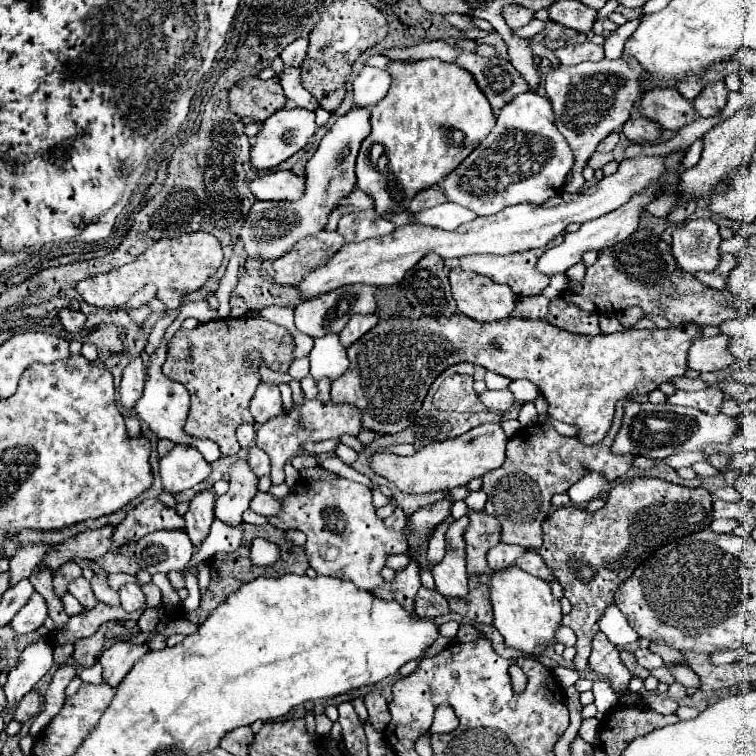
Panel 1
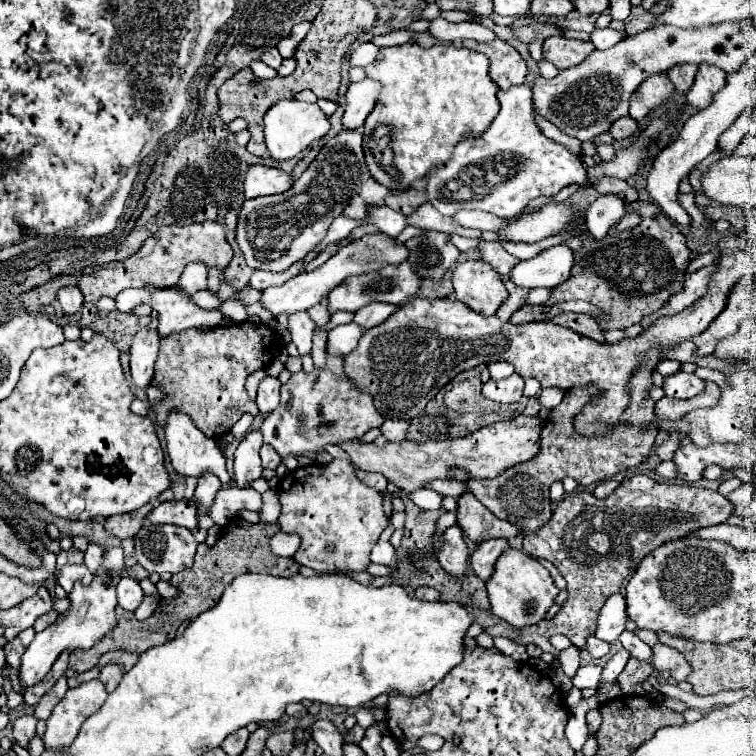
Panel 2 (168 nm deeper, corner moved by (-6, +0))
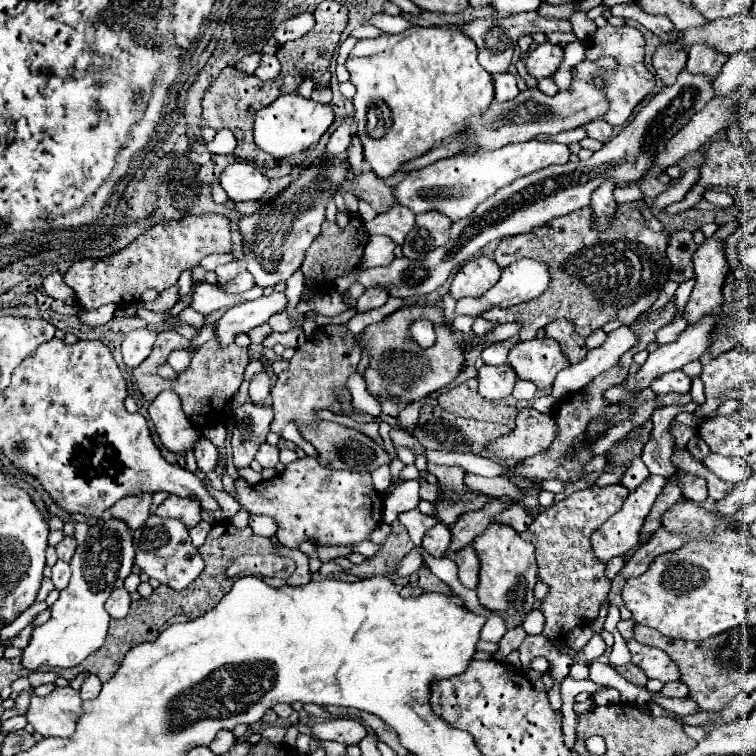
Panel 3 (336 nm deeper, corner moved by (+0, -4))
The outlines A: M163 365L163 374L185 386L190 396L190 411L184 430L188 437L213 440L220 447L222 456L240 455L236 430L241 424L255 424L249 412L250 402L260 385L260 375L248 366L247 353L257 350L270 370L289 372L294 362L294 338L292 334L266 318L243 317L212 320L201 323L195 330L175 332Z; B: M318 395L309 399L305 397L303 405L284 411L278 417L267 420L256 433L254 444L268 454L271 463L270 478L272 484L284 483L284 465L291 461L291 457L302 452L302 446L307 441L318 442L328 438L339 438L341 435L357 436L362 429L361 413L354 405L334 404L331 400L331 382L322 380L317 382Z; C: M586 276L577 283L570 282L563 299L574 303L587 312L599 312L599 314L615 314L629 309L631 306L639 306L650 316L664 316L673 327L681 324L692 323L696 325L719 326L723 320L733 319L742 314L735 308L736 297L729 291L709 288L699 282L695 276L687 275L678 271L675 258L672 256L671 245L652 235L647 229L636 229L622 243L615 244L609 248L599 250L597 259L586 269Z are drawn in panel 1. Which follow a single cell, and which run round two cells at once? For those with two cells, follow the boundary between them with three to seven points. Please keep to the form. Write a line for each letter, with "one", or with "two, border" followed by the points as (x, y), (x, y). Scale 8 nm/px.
A: one
B: one
C: one

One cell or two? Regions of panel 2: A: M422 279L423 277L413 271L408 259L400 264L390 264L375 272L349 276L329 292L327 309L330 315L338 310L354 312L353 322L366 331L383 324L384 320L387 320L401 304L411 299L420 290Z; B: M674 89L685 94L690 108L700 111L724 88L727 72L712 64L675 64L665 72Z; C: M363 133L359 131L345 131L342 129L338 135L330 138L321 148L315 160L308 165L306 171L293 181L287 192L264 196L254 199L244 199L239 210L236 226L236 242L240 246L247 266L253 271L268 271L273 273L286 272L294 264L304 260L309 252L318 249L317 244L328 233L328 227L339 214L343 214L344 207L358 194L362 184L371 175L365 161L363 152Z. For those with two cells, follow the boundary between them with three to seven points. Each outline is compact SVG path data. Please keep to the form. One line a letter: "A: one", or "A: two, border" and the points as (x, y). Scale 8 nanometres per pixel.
A: two, border (398, 306), (374, 299), (354, 313)
B: two, border (697, 65), (693, 82), (685, 94)
C: one

